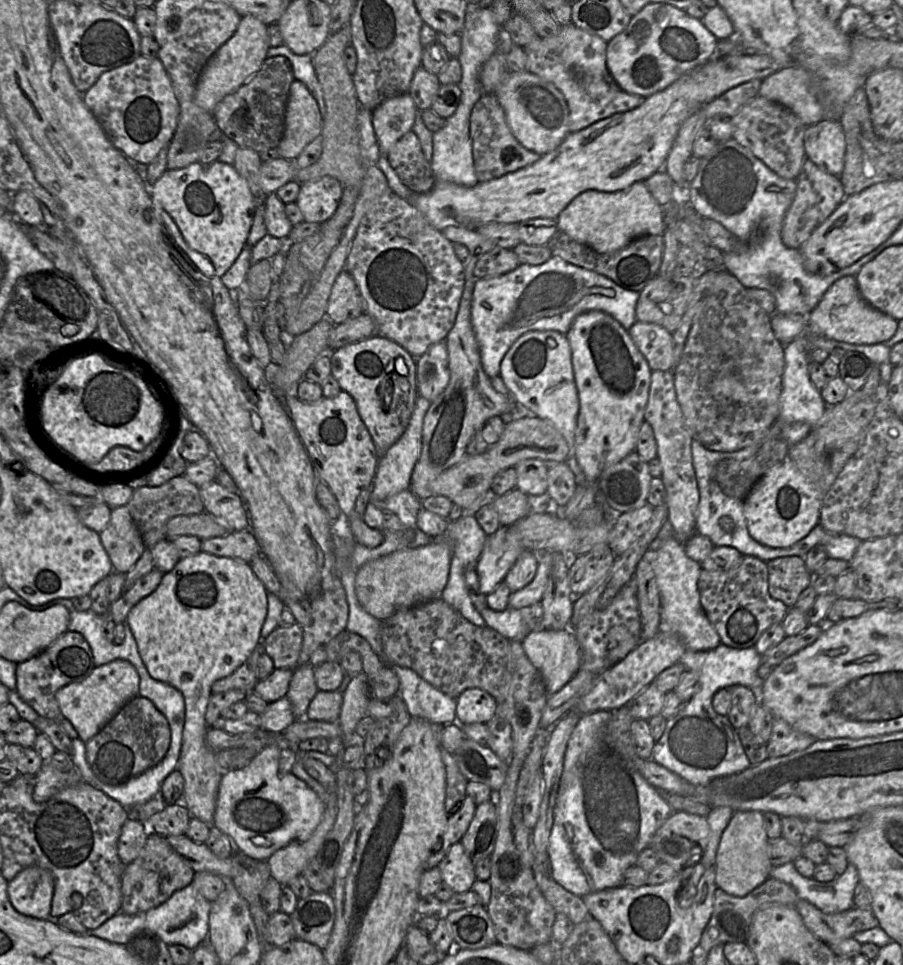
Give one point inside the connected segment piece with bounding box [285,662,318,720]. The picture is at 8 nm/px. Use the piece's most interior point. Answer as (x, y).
(302, 688)

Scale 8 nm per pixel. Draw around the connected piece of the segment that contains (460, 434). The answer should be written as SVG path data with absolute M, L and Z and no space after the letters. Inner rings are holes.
M450 226L443 229L441 233L450 242L466 246L469 256L468 263L465 264L465 285L456 321L445 341L448 350L450 380L445 390L431 402L424 417L421 453L413 469L408 489L420 500L427 498L427 486L433 480L467 455L466 450L470 440L490 418L509 413L515 408L494 390L491 378L484 372L479 346L471 323L473 291L478 280L474 276L474 268L480 257L496 245L477 230Z

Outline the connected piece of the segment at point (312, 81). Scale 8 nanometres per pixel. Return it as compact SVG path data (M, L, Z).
M285 44L277 47L270 47L267 52L267 58L273 56L284 56L290 61L293 68L294 78L304 83L310 90L312 96L317 101L323 119L326 114L326 106L323 90L314 69L313 56L308 54L295 54Z

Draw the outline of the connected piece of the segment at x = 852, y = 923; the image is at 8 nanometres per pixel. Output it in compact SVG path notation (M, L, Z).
M799 899L795 907L809 931L827 945L838 943L847 938L853 938L856 933L879 925L871 909L865 910L853 907L840 913L826 914L804 899Z

